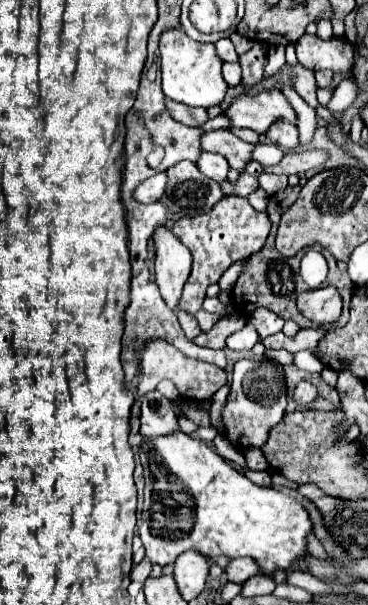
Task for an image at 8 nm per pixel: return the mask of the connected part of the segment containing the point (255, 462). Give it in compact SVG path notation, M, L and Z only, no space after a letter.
M249 448L249 450L243 452L243 456L245 456L247 466L249 466L251 470L267 470L267 468L269 468L269 464L267 464L261 448Z

